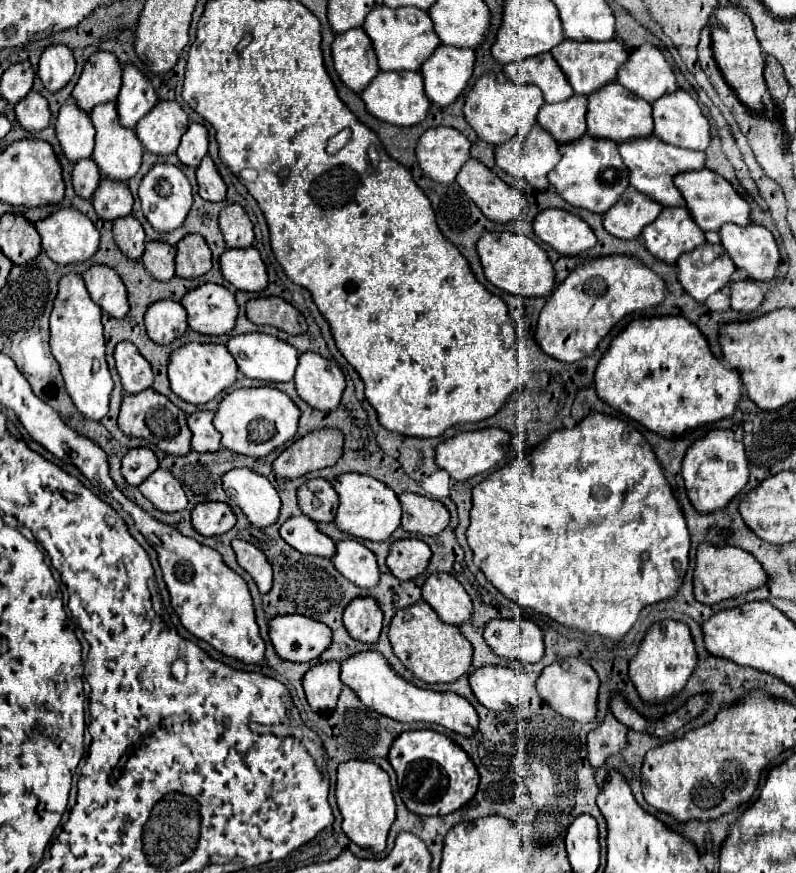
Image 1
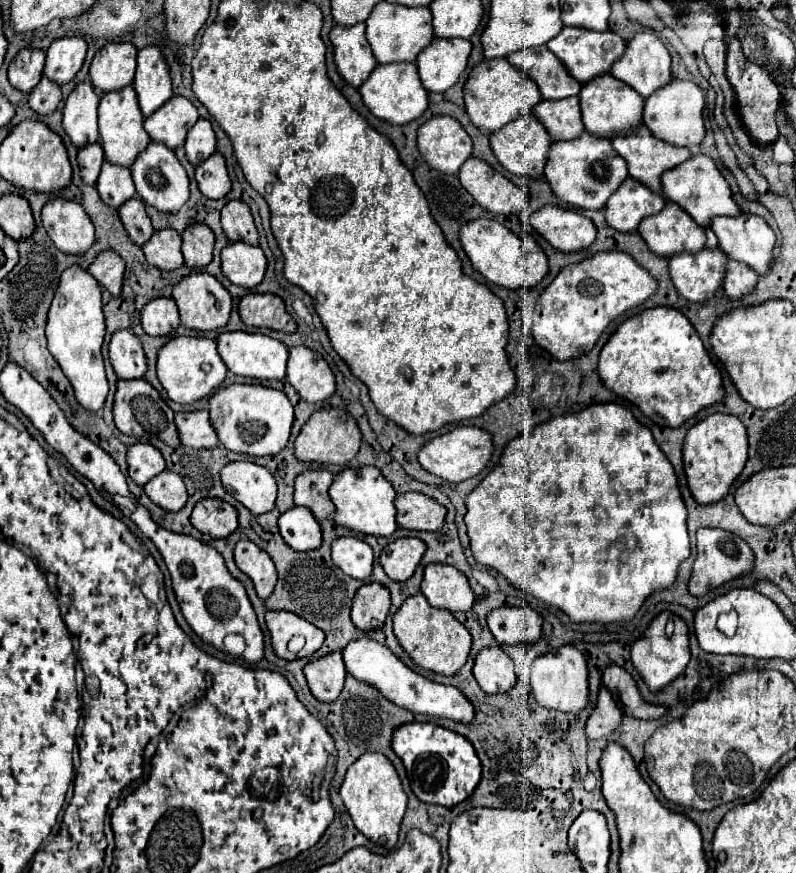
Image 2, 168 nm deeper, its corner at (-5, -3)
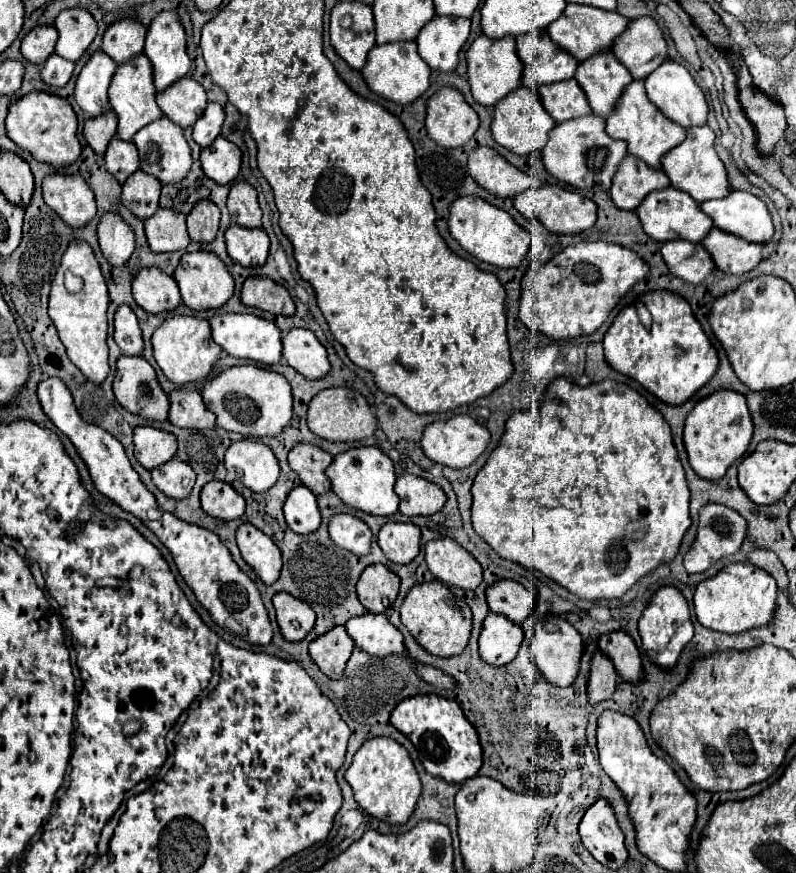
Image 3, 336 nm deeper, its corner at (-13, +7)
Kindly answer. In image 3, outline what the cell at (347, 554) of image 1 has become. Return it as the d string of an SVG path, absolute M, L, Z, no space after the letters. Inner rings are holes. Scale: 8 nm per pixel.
M335 515L329 523L329 535L339 547L351 551L353 555L361 557L371 551L371 529L353 515Z

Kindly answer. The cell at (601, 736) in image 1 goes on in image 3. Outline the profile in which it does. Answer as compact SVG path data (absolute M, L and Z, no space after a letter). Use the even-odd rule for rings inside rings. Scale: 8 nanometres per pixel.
M595 653L591 661L591 673L589 673L589 683L587 683L587 693L589 693L589 703L595 707L601 701L607 701L613 697L617 691L617 671L613 669L613 663L609 657L603 653Z

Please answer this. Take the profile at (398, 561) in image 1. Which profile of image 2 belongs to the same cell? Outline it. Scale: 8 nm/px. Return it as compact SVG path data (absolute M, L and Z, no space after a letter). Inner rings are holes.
M401 537L387 543L379 563L393 581L407 581L425 553L425 543L417 537Z

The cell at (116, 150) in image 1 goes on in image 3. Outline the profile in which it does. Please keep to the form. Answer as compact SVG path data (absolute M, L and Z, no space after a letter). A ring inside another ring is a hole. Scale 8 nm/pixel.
M139 55L133 61L117 67L117 71L111 79L111 85L109 85L109 103L119 121L117 137L123 141L131 141L139 129L143 129L145 125L163 117L163 113L159 111L159 107L155 103L153 81L149 81L149 61L145 61L145 55Z

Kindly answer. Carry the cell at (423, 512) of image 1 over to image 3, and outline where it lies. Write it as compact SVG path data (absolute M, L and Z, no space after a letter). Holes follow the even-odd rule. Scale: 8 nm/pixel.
M401 475L395 493L401 499L401 513L407 517L435 515L447 503L447 495L439 485L415 475Z

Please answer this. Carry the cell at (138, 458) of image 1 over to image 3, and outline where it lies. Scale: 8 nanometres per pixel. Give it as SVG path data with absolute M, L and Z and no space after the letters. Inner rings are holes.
M137 427L133 443L135 443L135 459L149 471L173 459L177 451L175 437L155 427Z

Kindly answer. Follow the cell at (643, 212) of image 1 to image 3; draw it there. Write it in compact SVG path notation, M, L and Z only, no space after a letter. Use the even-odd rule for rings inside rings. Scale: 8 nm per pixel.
M627 155L613 177L611 199L619 209L635 211L649 193L667 189L669 185L669 177L663 171L651 169L643 161L637 161L637 157Z

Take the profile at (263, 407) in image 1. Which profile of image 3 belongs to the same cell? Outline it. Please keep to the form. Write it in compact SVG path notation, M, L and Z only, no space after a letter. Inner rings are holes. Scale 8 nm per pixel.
M255 365L229 367L201 389L205 405L217 415L217 427L239 433L243 437L275 437L293 415L293 393L289 381L269 369Z

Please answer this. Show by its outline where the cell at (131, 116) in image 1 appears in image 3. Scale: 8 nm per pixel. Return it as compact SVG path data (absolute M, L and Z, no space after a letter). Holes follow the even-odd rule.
M163 11L153 19L143 53L151 61L157 93L187 75L191 61L185 51L185 31L175 13Z

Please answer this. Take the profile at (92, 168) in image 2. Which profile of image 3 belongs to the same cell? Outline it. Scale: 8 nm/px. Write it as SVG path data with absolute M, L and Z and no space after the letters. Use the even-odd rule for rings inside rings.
M109 111L101 117L89 119L85 123L83 137L97 155L103 155L107 151L111 139L115 137L115 129L117 129L117 117L113 117L113 113Z

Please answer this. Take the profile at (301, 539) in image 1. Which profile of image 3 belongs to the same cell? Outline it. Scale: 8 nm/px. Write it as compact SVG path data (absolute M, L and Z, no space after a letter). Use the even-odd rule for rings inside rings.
M303 485L295 487L289 493L283 511L289 529L293 529L295 533L309 535L315 533L321 525L321 511L317 505L317 497Z

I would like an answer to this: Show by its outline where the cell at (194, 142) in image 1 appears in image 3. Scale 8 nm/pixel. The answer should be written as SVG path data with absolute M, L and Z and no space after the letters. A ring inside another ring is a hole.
M209 103L205 113L197 119L197 123L193 125L193 139L199 147L209 147L221 133L221 125L223 125L225 113L221 109L221 105L217 103Z

